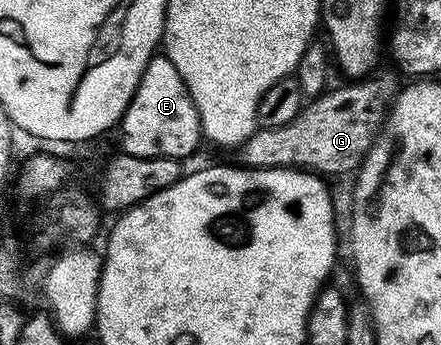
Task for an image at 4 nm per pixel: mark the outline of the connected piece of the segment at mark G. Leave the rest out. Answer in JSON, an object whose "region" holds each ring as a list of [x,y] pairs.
{"region":[[[376,71],[367,77],[344,83],[348,85],[342,86],[341,89],[329,88],[319,97],[311,98],[300,113],[294,115],[294,119],[290,119],[290,123],[285,123],[282,127],[257,128],[256,132],[251,133],[243,145],[239,146],[239,164],[250,169],[302,169],[321,175],[348,172],[351,174],[359,170],[364,156],[368,154],[376,136],[380,134],[384,118],[388,116],[388,110],[398,92],[397,74],[380,72]]]}

